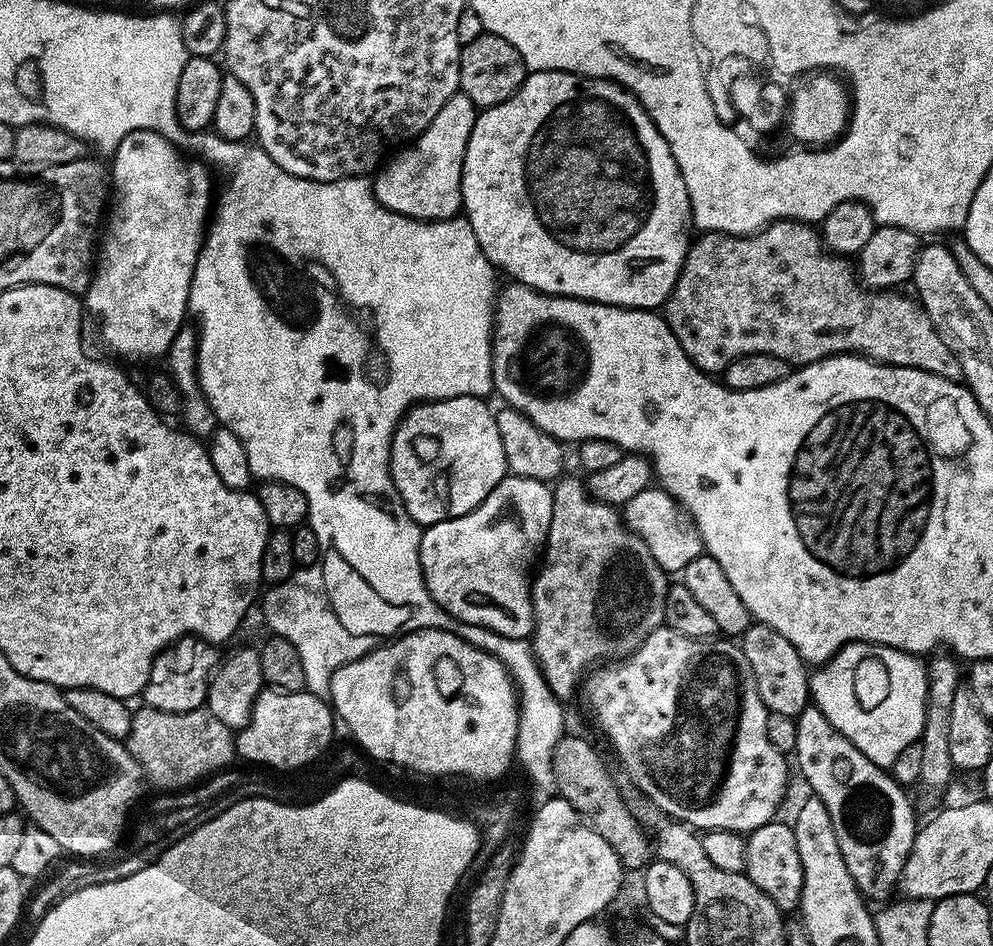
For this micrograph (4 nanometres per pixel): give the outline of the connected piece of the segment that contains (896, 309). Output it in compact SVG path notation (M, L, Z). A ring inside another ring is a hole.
M773 220L760 232L753 232L750 236L731 236L725 232L705 232L697 237L697 240L695 237L689 243L688 253L676 279L674 290L662 305L662 315L667 320L668 329L674 334L674 338L678 338L682 350L696 363L701 372L705 374L723 373L724 368L730 362L734 362L734 358L746 354L774 354L774 358L782 358L789 366L813 364L828 356L859 354L882 364L893 364L899 368L917 368L947 380L959 381L963 377L964 371L958 358L952 353L950 346L946 346L946 342L942 342L938 330L934 330L924 307L911 295L909 295L910 297L903 296L903 291L900 290L869 290L863 287L855 267L845 257L830 254L824 247L821 233L813 225L805 224L803 220Z

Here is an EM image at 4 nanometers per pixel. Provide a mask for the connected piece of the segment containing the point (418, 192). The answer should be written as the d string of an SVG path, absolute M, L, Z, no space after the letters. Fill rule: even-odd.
M464 92L454 93L446 102L446 106L442 106L442 110L438 110L438 114L434 114L434 122L430 122L430 126L426 126L426 130L422 130L422 134L415 140L407 146L401 147L375 173L371 186L372 195L375 196L377 202L386 206L386 210L394 210L398 214L409 216L415 220L448 220L452 216L461 215L464 202L460 189L462 166L466 158L466 142L470 142L470 130L474 130L477 115L476 104L470 102L470 98Z

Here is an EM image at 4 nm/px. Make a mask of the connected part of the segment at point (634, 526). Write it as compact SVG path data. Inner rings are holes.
M659 486L644 488L642 494L630 498L630 502L623 504L622 519L629 530L638 534L638 538L642 538L646 546L650 546L654 562L658 562L658 566L664 572L683 573L684 568L690 566L690 562L694 562L694 558L698 558L704 552L704 543L691 514L669 492Z

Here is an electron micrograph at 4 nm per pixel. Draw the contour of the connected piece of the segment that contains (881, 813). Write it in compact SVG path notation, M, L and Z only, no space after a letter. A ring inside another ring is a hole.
M814 706L806 707L802 714L795 717L798 726L798 742L794 759L800 763L800 772L806 783L812 787L811 795L826 806L826 814L830 814L830 822L834 822L834 838L838 838L838 850L842 850L842 858L846 862L846 870L850 870L850 878L860 887L865 897L888 896L900 883L900 875L908 861L912 844L916 840L918 823L916 812L908 801L905 789L881 765L870 762L858 746L854 746L839 730Z

